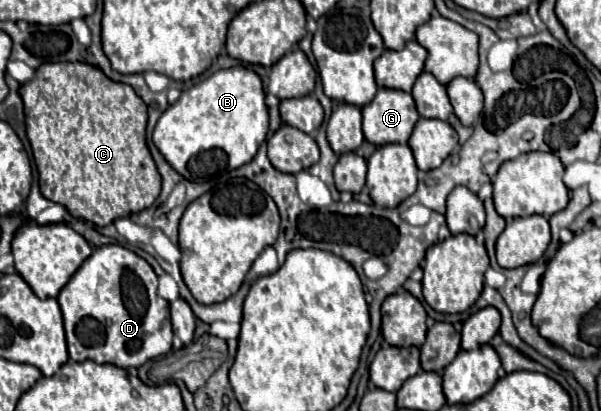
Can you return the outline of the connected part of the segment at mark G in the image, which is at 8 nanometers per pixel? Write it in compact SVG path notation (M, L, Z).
M378 89L372 103L362 107L364 139L374 145L406 145L420 119L410 93L398 89Z

